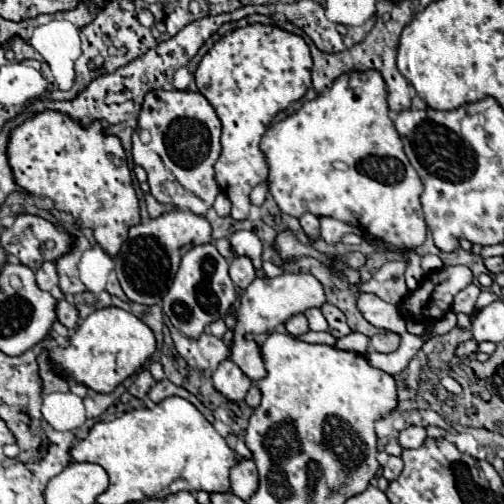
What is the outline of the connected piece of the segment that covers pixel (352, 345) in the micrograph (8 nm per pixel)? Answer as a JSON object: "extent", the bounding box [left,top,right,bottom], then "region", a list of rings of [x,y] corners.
{"extent":[335,333,371,355],"region":[[[351,333],[351,335],[347,335],[347,337],[341,337],[335,347],[339,347],[339,349],[349,349],[349,351],[353,351],[353,353],[367,355],[367,351],[369,351],[369,341],[371,341],[371,339],[369,339],[367,335],[363,335],[363,333]]]}

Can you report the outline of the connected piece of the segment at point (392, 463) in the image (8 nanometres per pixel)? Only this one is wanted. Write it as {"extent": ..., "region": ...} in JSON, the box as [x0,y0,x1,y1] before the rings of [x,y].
{"extent":[383,457,403,481],"region":[[[389,457],[387,463],[385,463],[385,467],[383,467],[383,477],[385,477],[387,481],[395,481],[401,471],[403,471],[403,461],[401,461],[401,457]]]}

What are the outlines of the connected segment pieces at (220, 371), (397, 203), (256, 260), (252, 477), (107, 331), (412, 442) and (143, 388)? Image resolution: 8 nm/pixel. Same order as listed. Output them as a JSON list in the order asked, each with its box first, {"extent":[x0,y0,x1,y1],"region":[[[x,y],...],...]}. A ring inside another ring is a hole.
[{"extent":[213,359,251,401],"region":[[[225,359],[213,373],[213,387],[229,401],[241,401],[251,387],[251,379],[231,359]]]},{"extent":[259,69,427,251],"region":[[[377,69],[343,73],[325,93],[319,93],[313,101],[303,103],[299,111],[269,127],[259,147],[269,167],[269,193],[283,213],[297,219],[303,213],[333,217],[409,251],[423,245],[427,235],[419,203],[423,183],[409,163],[399,133],[389,119],[387,89]]]},{"extent":[231,230,262,270],"region":[[[239,230],[231,235],[231,245],[237,255],[247,255],[256,270],[262,268],[262,243],[251,231]]]},{"extent":[231,457,259,503],"region":[[[239,457],[239,463],[231,469],[231,491],[247,503],[249,497],[257,491],[257,481],[259,479],[257,479],[255,463]]]},{"extent":[43,307,155,393],"region":[[[109,307],[81,319],[77,331],[69,337],[67,347],[59,347],[55,341],[43,341],[43,345],[49,351],[57,373],[73,377],[97,393],[111,393],[149,361],[155,351],[155,335],[133,313],[119,307]]]},{"extent":[399,427,425,449],"region":[[[409,427],[409,429],[403,429],[399,433],[399,445],[405,447],[405,449],[417,449],[423,445],[425,441],[425,429],[421,427]]]},{"extent":[133,369,155,399],"region":[[[143,369],[143,371],[139,371],[135,377],[133,377],[133,383],[138,389],[138,394],[136,398],[142,399],[147,393],[149,389],[155,385],[155,379],[151,377],[151,373],[147,371],[147,369]]]}]

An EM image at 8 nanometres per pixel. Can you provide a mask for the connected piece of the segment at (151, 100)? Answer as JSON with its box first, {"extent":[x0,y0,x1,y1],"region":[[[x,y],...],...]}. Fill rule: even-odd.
{"extent":[133,91,221,215],"region":[[[149,91],[139,113],[139,129],[151,133],[151,143],[143,145],[139,135],[133,135],[133,163],[147,171],[151,195],[159,203],[205,215],[219,193],[213,165],[221,155],[221,121],[209,101],[193,91]]]}

